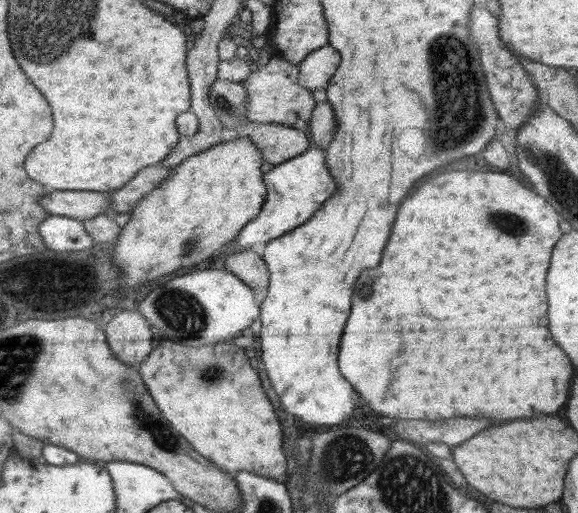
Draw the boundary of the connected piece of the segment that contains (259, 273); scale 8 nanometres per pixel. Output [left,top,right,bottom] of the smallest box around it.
[223,248,269,304]

